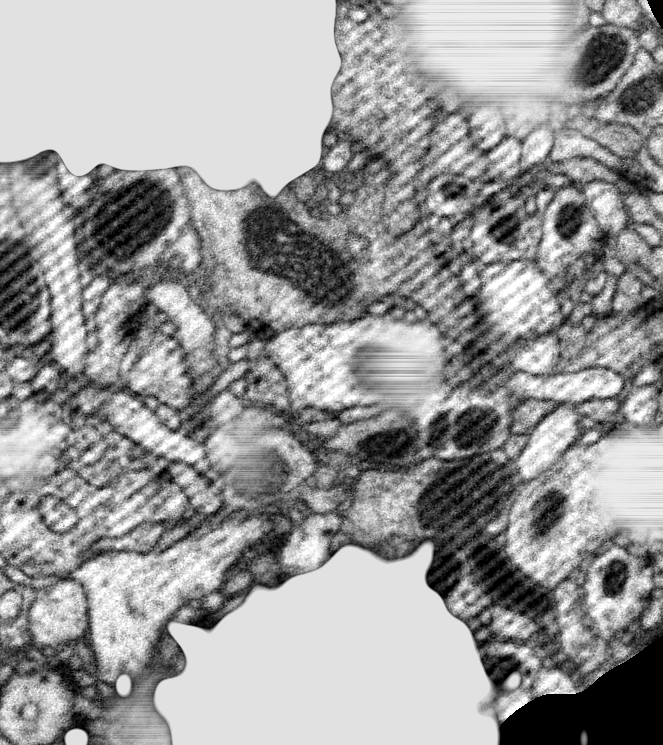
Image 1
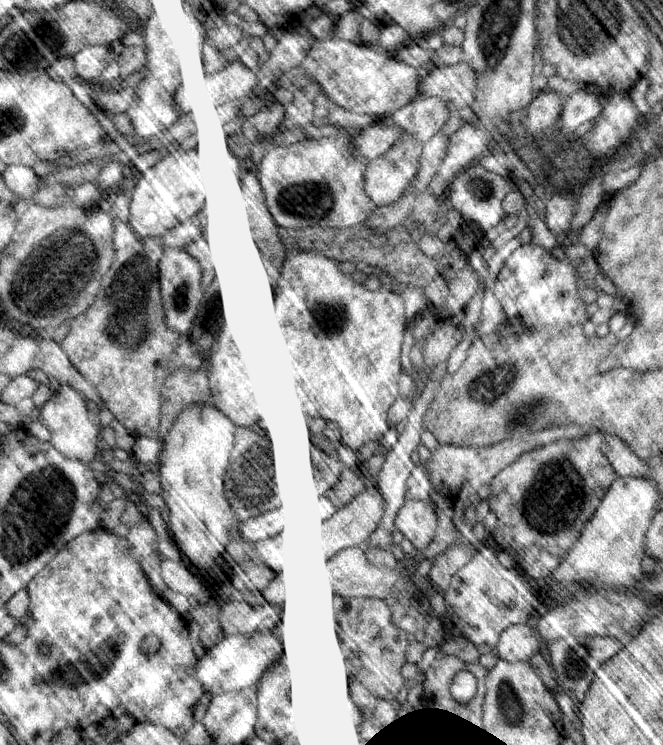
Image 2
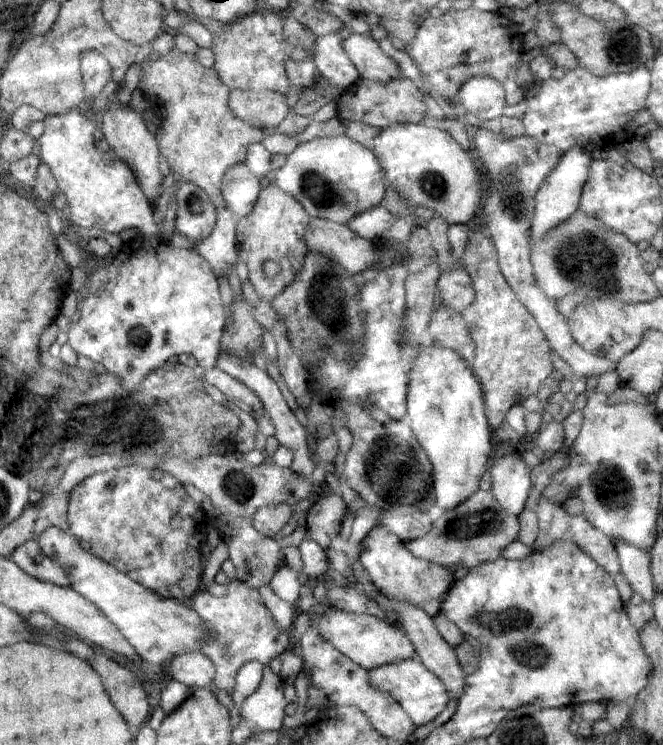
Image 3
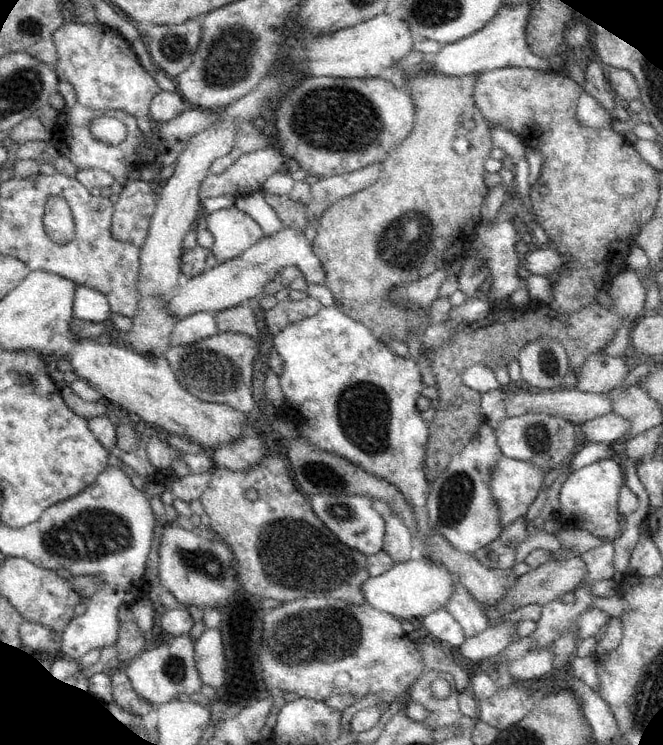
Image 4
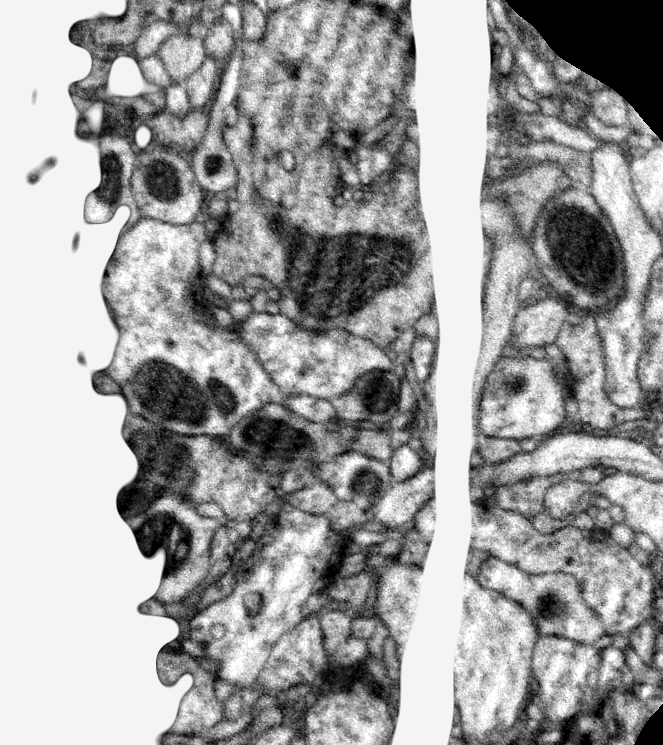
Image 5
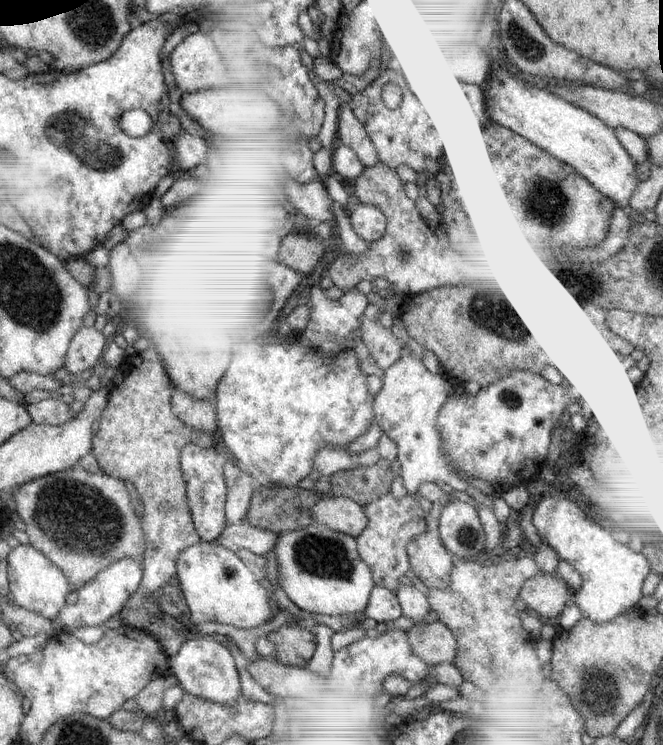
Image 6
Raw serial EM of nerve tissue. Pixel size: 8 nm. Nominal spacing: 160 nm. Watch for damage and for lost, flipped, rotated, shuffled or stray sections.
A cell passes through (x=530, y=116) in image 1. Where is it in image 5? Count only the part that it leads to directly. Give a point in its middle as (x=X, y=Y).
(x=180, y=55)

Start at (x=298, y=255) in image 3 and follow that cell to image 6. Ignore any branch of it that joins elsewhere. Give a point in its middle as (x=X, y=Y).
(x=390, y=523)

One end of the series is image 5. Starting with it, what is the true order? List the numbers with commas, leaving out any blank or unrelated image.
5, 1, 4, 2, 6, 3

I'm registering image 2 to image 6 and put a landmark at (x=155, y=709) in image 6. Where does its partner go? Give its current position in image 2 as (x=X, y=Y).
(x=90, y=76)

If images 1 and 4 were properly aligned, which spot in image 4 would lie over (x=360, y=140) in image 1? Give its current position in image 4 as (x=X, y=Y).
(x=542, y=271)

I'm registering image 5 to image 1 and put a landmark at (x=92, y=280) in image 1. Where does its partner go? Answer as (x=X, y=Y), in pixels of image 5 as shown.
(x=617, y=336)

